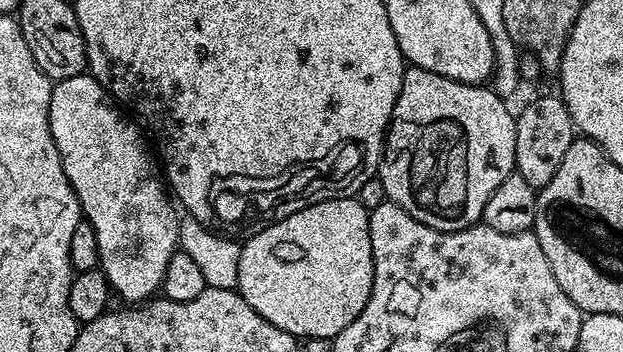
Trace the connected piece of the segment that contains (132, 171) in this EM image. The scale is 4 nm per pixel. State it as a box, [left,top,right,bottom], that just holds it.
[47,73,180,305]

